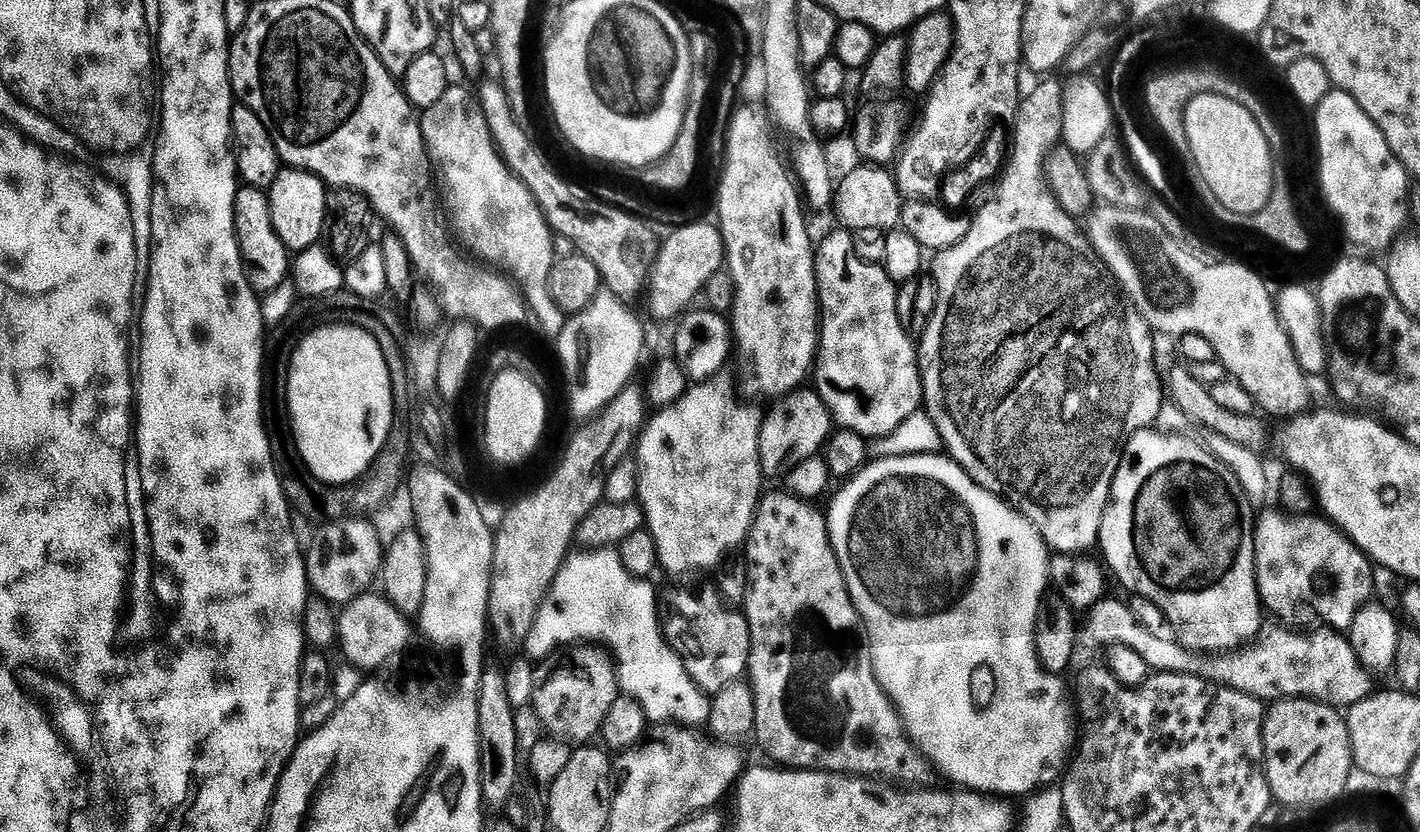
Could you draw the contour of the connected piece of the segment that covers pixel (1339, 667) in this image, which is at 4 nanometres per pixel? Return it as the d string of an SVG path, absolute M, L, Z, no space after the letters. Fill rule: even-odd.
M1276 626L1280 628L1261 627L1258 635L1247 646L1241 647L1235 654L1229 655L1229 660L1220 664L1220 676L1227 687L1234 691L1242 691L1254 696L1263 702L1275 702L1285 697L1308 697L1329 704L1337 710L1347 710L1353 704L1362 702L1374 691L1373 673L1360 665L1360 659L1354 654L1352 643L1347 635L1336 630L1320 630L1324 632L1312 632L1307 636L1304 630L1293 630L1288 626Z

